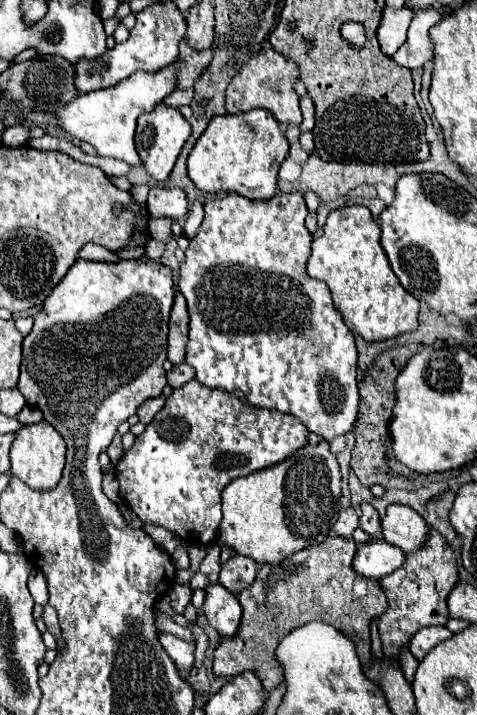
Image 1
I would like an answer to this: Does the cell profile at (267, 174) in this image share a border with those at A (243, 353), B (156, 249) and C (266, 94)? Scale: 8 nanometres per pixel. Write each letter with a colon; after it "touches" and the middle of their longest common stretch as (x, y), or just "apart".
A: touches (252, 198)
B: apart
C: touches (256, 108)

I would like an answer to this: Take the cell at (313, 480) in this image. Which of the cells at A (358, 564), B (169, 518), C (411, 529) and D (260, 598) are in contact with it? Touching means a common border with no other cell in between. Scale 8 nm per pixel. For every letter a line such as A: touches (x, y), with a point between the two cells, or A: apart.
A: apart
B: touches (243, 476)
C: apart
D: touches (295, 552)

